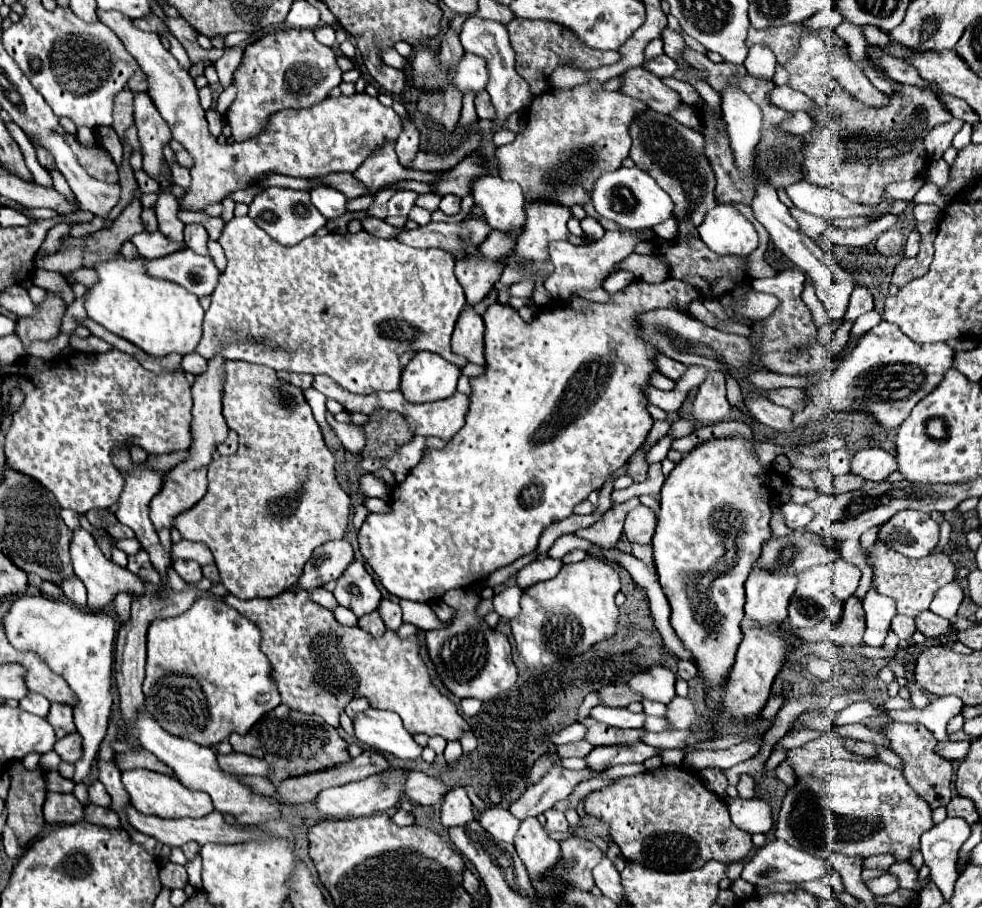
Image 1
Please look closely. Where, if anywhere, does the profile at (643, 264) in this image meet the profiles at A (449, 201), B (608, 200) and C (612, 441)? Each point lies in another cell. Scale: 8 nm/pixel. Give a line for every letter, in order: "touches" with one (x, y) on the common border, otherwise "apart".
A: apart
B: apart
C: touches (651, 282)

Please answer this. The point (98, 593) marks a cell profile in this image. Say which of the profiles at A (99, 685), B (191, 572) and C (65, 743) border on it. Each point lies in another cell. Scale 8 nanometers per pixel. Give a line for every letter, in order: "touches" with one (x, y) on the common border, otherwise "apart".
A: touches (96, 610)
B: apart
C: apart

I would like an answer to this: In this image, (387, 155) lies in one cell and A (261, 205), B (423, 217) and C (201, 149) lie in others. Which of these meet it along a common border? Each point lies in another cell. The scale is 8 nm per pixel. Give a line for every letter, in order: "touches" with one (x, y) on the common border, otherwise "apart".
A: apart
B: apart
C: touches (372, 154)

